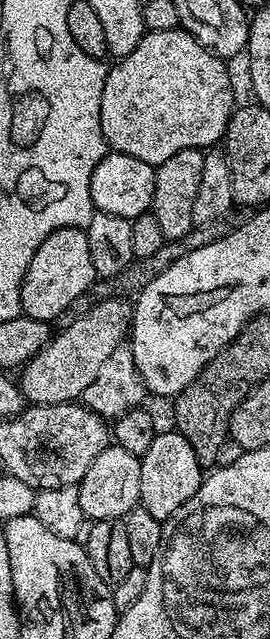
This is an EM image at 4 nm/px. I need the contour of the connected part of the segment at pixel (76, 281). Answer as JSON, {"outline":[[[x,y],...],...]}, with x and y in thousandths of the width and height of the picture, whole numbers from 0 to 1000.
{"outline":[[[237,355],[189,365],[159,383],[130,390],[130,402],[115,402],[115,415],[100,415],[93,437],[78,441],[78,485],[119,499],[200,502],[348,443],[337,383],[322,383],[311,360]]]}

